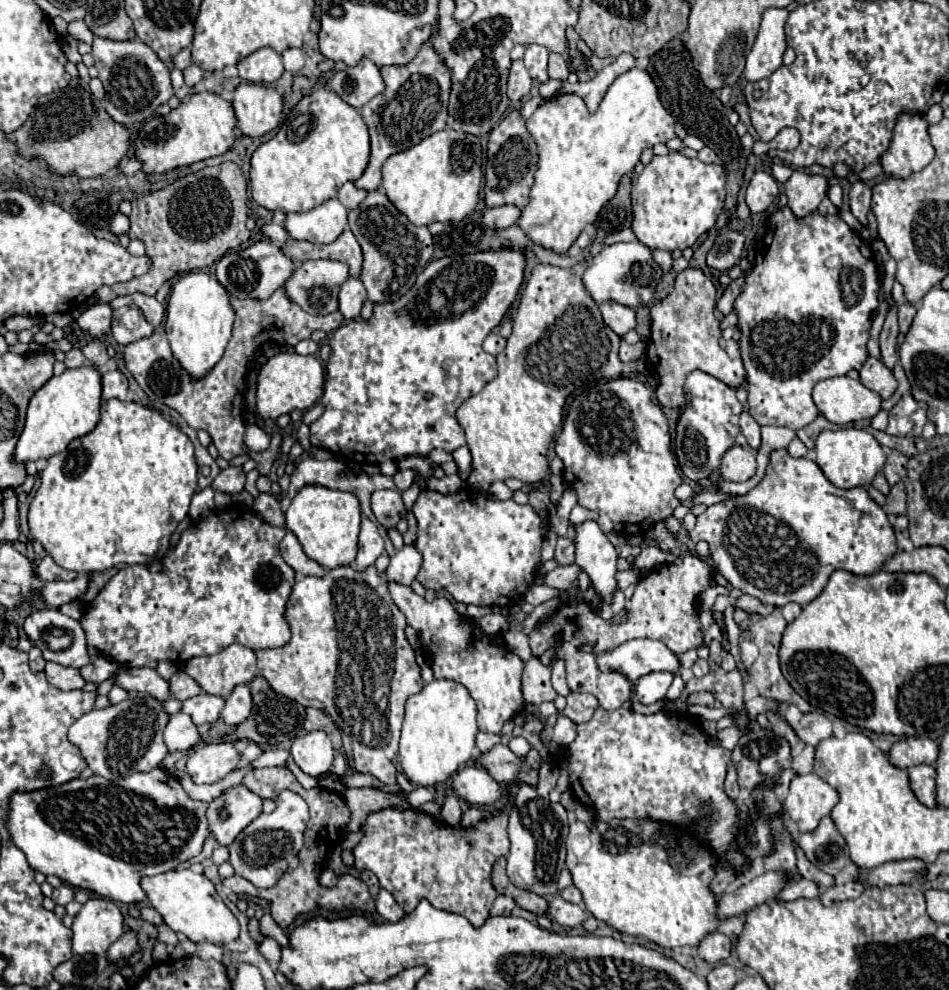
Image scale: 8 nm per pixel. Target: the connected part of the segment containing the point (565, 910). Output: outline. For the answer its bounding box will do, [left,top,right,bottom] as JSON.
[547,895,587,927]

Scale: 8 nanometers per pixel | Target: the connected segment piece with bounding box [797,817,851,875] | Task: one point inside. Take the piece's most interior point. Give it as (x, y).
(825, 848)

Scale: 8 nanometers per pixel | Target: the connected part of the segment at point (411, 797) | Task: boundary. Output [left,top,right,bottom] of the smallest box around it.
[397,787,435,807]

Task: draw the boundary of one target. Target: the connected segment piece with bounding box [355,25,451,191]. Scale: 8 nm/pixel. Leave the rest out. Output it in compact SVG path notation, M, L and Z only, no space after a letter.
M439 25L433 27L431 37L419 47L415 59L409 61L407 65L381 67L385 91L361 107L361 115L369 127L371 157L365 173L355 181L355 185L365 191L379 189L379 171L389 155L405 151L423 141L425 137L433 135L435 131L447 127L447 101L451 91L451 75L449 67L441 63L441 57L433 47L433 39L437 35L439 35Z

